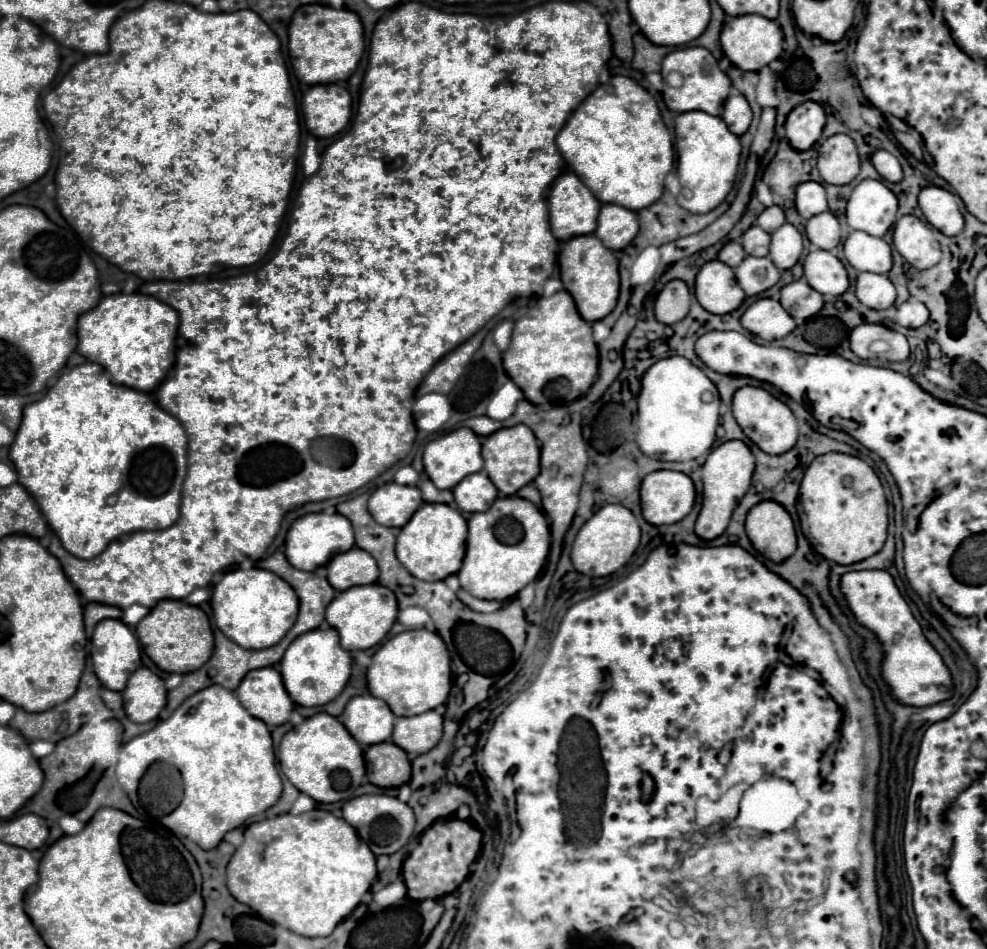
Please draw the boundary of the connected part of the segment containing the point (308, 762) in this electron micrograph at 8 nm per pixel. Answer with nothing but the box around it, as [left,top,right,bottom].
[279,713,365,803]

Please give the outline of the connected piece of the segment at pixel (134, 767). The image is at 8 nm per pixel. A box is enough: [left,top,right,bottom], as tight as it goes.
[115,685,283,851]

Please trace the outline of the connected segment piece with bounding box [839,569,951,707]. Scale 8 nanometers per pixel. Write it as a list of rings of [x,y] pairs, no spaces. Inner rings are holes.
[[[851,571],[841,577],[839,589],[847,599],[857,623],[871,629],[883,649],[881,677],[891,689],[891,697],[901,705],[927,707],[951,697],[951,673],[941,655],[925,639],[919,623],[915,621],[909,605],[901,597],[887,571]]]

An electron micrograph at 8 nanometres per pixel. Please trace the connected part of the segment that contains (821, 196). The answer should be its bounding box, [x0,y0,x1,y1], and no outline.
[795,181,827,219]

